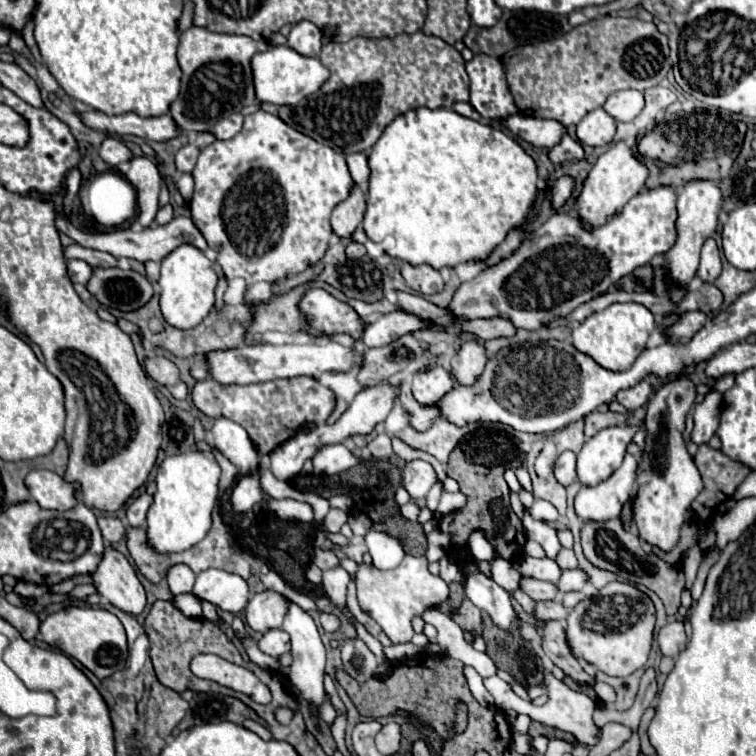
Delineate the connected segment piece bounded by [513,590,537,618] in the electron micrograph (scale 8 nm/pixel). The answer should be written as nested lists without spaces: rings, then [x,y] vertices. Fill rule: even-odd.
[[[515,590],[513,592],[513,596],[515,596],[515,600],[521,604],[521,608],[531,616],[531,618],[535,618],[535,600],[533,598],[529,598],[525,592],[521,592],[521,590]]]

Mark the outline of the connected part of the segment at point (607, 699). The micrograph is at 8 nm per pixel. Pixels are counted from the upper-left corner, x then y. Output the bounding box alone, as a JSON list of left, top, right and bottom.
[594,681,616,704]

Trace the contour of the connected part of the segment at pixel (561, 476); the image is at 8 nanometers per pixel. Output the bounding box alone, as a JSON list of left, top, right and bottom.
[555,452,575,486]

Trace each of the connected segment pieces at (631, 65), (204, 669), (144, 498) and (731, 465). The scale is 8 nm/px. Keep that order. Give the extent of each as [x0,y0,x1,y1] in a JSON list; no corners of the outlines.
[[501,16,671,126],[191,654,271,704],[127,494,153,528],[691,444,751,524]]

